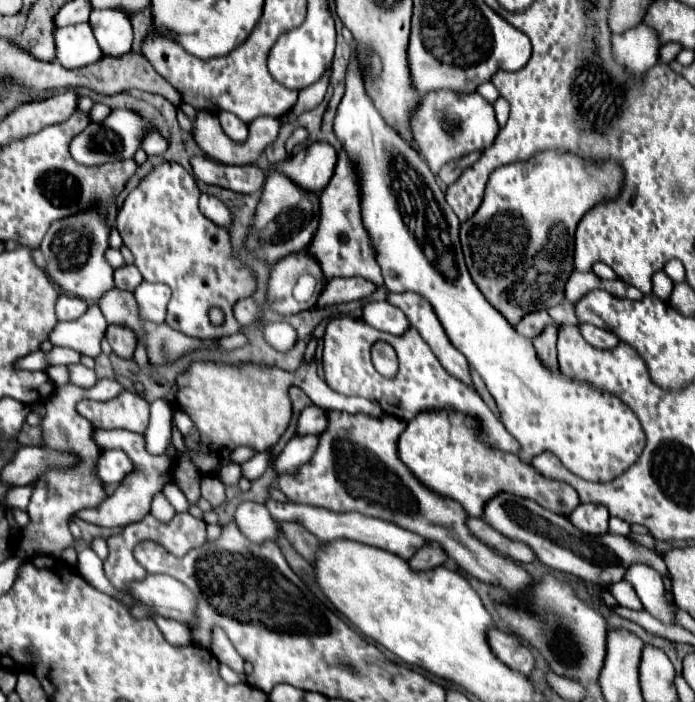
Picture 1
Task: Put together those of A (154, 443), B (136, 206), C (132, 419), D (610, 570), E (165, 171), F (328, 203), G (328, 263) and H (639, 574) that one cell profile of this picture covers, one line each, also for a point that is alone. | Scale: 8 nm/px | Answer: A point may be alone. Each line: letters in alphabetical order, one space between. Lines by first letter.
A
B E
C
D
F G
H

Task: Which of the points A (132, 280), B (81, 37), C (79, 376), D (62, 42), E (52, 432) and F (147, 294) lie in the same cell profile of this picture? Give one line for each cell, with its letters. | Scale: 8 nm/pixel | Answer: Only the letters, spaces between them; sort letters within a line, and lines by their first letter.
A
B D
C
E
F

